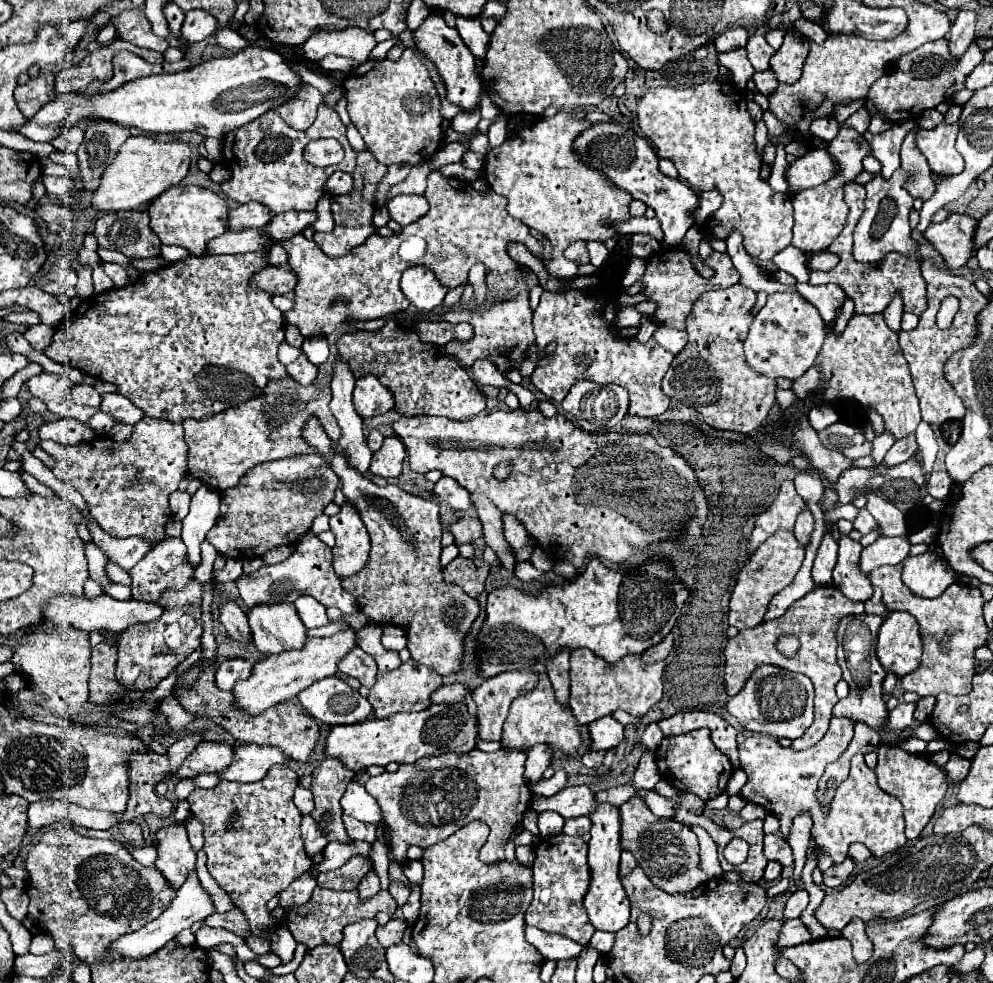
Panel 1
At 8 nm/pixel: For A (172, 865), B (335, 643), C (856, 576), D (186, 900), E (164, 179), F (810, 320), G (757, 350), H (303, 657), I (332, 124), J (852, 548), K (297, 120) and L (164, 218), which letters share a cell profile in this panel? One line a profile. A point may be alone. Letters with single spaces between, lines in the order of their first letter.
A
B H
C J
D
E
F G
I
K
L

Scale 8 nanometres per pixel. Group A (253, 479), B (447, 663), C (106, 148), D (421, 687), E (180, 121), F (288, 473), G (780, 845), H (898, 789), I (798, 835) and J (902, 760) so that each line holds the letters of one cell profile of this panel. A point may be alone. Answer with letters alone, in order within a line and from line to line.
A F
B
C
D
E
G
H J
I

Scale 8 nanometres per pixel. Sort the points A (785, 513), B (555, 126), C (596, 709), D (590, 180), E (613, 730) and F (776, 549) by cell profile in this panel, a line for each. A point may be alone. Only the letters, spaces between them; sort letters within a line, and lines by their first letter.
A
B D
C
E
F

